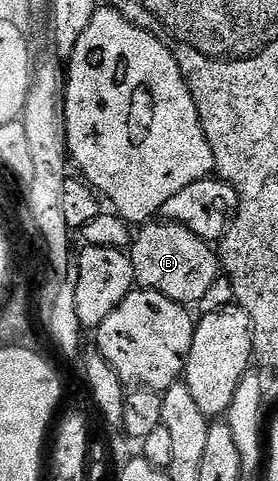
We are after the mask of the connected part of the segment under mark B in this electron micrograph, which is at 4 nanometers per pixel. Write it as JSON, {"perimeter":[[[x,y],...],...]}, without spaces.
{"perimeter":[[[151,220],[133,235],[128,253],[134,265],[134,281],[141,289],[155,290],[174,302],[197,304],[200,296],[220,277],[215,247],[179,222]]]}

